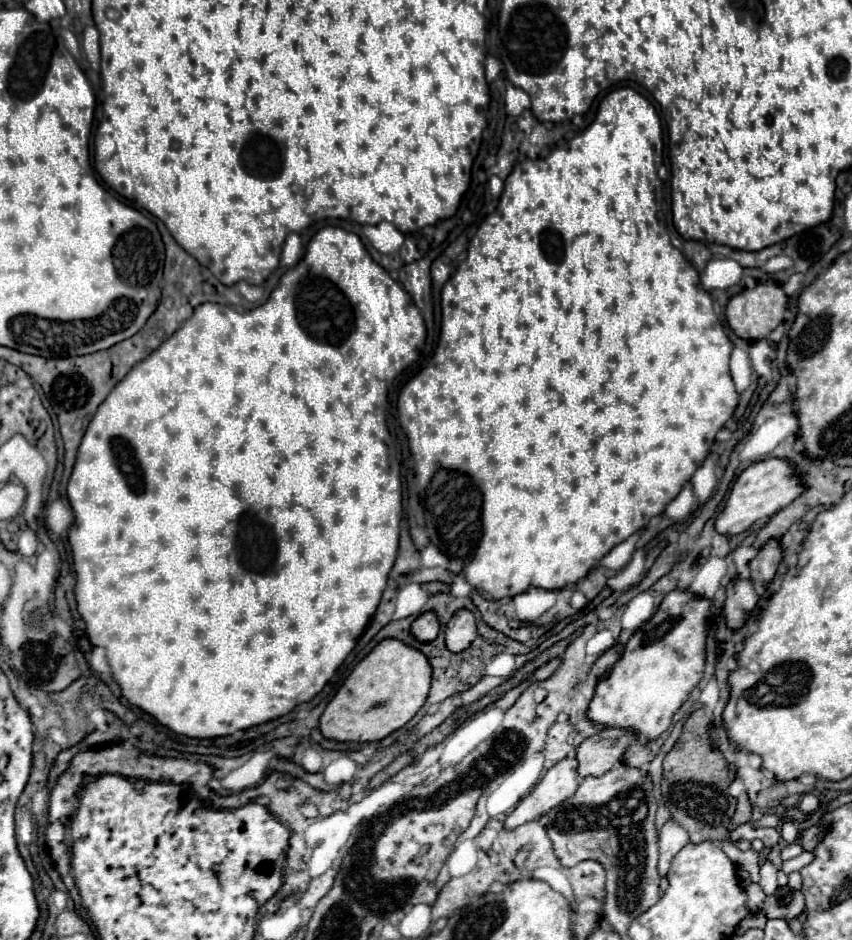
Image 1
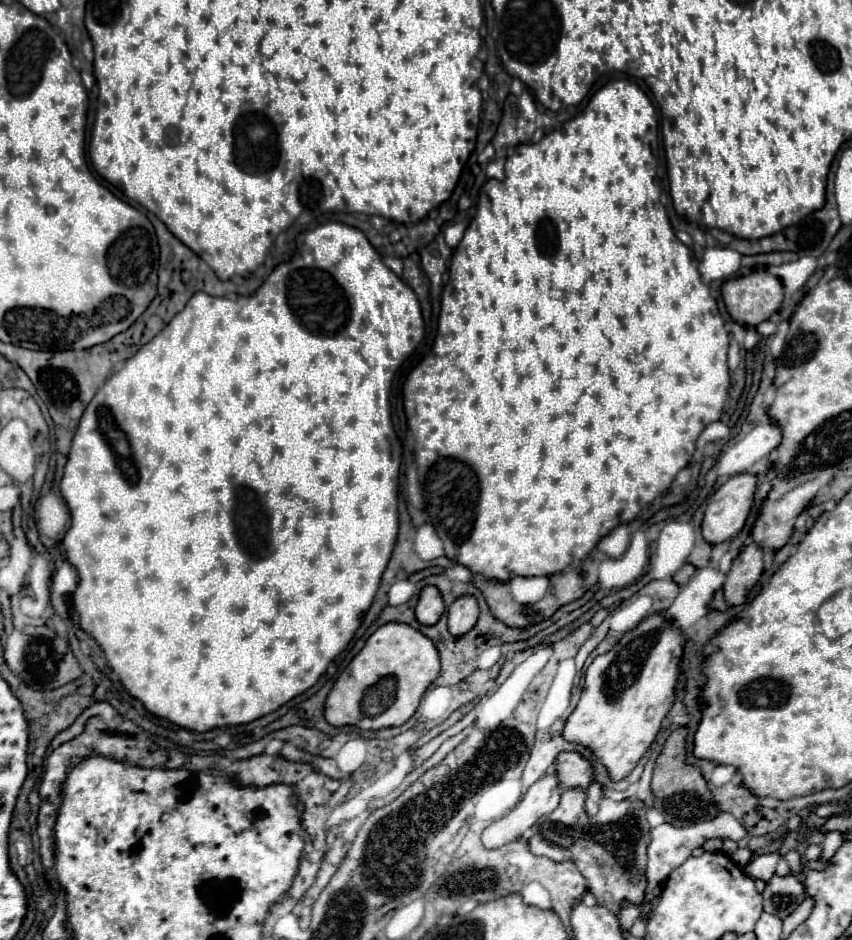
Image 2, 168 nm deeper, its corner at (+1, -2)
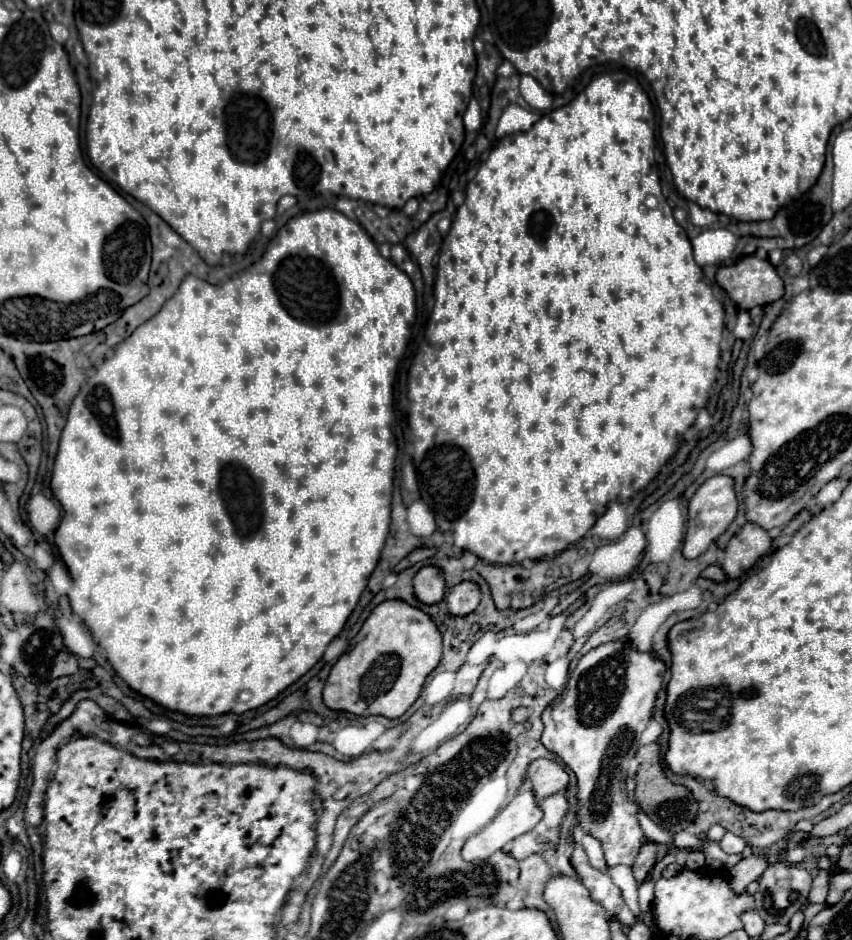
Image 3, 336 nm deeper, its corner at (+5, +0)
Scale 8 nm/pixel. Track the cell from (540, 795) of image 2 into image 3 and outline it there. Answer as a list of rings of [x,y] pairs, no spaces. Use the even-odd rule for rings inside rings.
[[[522,790],[512,798],[512,802],[486,826],[480,834],[466,840],[462,848],[462,858],[466,862],[486,860],[494,852],[502,850],[508,842],[530,832],[542,818],[538,800],[532,790]]]

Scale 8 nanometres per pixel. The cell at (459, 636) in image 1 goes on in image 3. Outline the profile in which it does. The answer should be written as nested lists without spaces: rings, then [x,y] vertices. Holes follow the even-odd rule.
[[[460,582],[446,592],[444,600],[452,616],[466,616],[480,604],[480,588],[476,582]]]

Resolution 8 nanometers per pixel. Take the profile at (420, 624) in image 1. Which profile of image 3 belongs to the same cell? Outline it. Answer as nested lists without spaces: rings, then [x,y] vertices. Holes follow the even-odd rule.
[[[422,566],[414,576],[414,594],[424,604],[436,604],[446,594],[444,572],[436,566]]]

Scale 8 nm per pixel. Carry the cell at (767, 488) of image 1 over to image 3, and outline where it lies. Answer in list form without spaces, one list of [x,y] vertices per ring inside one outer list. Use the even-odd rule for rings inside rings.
[[[712,476],[708,478],[692,496],[688,504],[688,528],[684,536],[684,546],[682,554],[684,558],[696,558],[702,552],[708,550],[708,546],[722,534],[726,532],[728,524],[734,520],[738,510],[738,500],[734,494],[734,480],[730,476]]]

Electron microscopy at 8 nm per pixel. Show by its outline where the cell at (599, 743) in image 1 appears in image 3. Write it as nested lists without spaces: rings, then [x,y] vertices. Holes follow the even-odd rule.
[[[534,760],[526,770],[526,780],[532,784],[532,792],[536,800],[562,792],[568,786],[566,770],[552,760]]]

